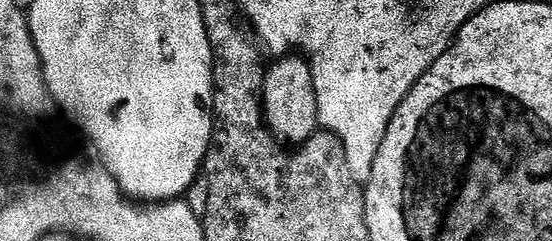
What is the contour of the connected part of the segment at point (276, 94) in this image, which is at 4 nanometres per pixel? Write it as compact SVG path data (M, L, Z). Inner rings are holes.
M285 54L274 60L277 61L268 65L265 74L265 122L278 140L289 146L296 146L304 140L310 140L319 130L313 69L310 68L308 59L297 54Z

